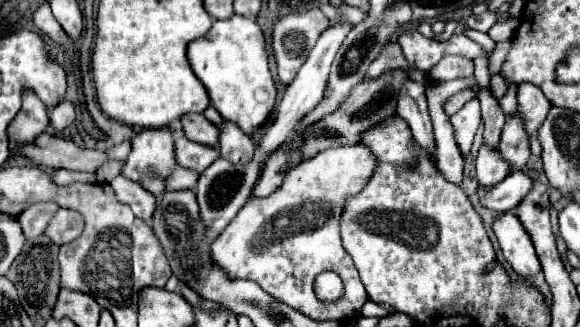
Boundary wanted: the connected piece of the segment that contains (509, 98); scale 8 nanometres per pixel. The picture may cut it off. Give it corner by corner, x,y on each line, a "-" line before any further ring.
508,83
508,93
498,103
506,117
514,117
514,111
516,111
516,85
514,83

